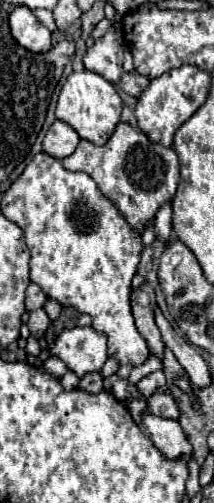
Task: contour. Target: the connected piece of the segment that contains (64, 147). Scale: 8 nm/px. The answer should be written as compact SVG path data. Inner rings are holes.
M55 121L43 139L43 151L55 159L65 159L77 149L79 141L81 137L71 125L65 121Z

